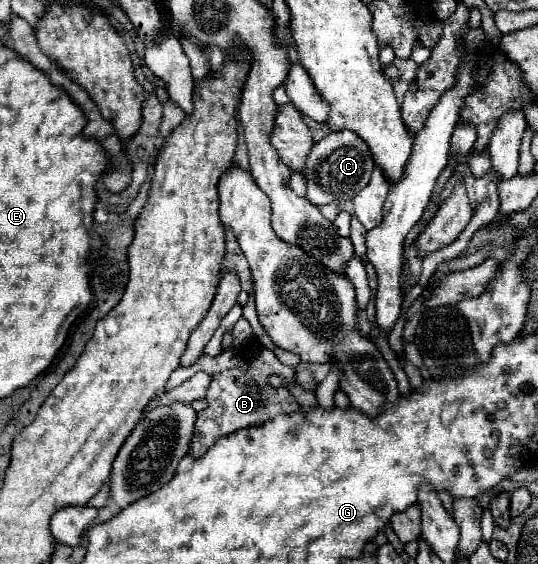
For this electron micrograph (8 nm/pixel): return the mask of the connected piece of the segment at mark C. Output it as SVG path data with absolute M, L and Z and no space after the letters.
M338 131L326 135L312 147L312 153L306 159L308 201L314 205L326 205L354 199L356 193L368 185L374 165L376 163L368 145L352 131Z

